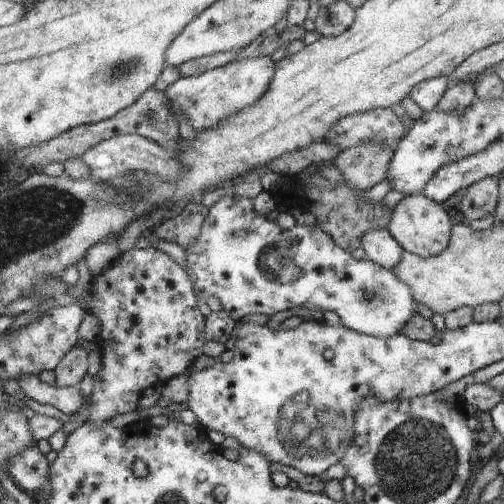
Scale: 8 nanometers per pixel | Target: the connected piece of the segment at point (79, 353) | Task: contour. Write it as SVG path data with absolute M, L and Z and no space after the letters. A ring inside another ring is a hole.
M77 344L64 358L55 370L55 384L58 387L79 385L87 376L89 354Z

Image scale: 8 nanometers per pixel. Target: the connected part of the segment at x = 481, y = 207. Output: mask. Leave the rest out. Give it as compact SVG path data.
M486 177L469 186L461 196L461 213L467 221L492 214L498 202L498 182Z

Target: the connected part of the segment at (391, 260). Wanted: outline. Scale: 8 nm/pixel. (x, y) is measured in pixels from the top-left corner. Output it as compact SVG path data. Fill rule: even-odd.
M386 229L368 231L362 237L360 248L372 264L387 271L396 268L404 252Z

